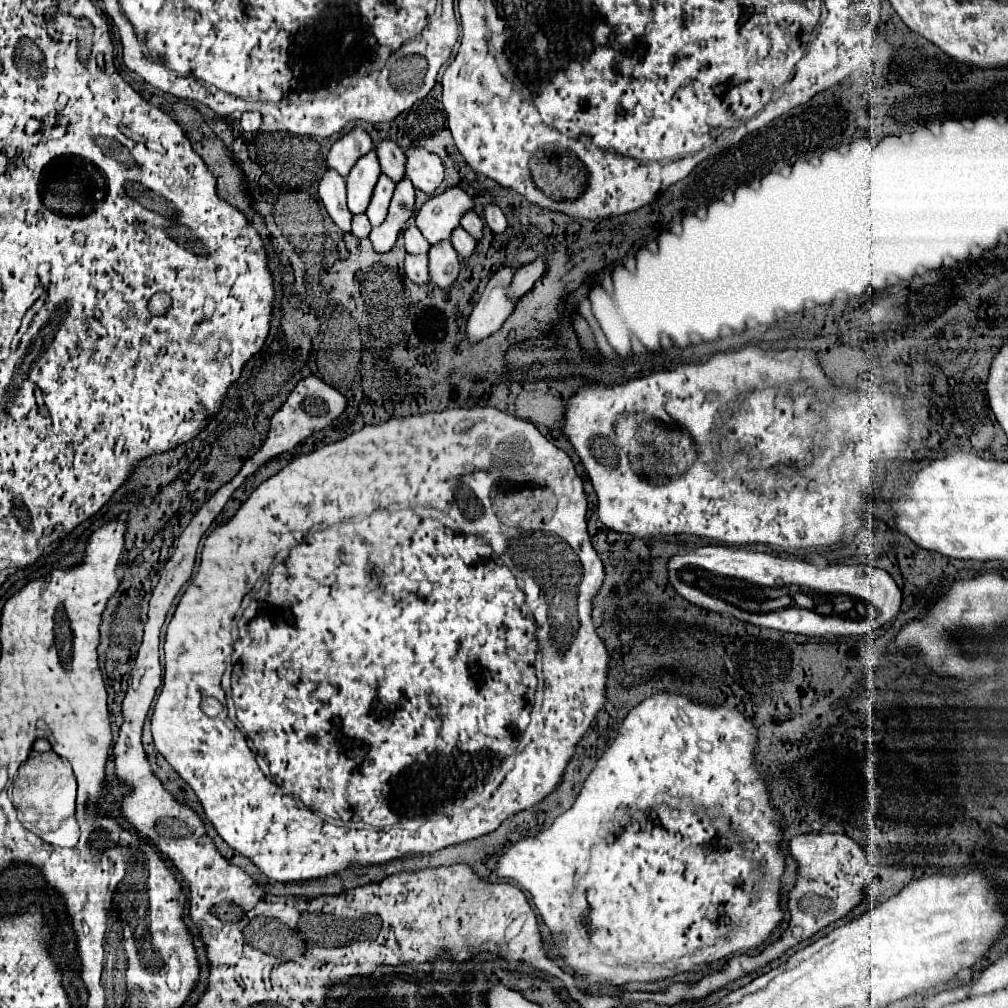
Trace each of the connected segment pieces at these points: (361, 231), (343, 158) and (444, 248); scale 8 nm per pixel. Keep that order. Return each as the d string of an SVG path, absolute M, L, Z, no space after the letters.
M355 214L353 216L353 220L351 220L351 232L355 236L365 238L369 234L369 228L371 228L371 224L369 224L369 220L367 220L365 214Z
M351 128L331 146L327 154L327 166L335 168L341 176L347 176L357 158L361 158L371 148L373 148L371 136L363 128Z
M449 240L429 248L429 276L439 288L449 288L459 274L459 258Z

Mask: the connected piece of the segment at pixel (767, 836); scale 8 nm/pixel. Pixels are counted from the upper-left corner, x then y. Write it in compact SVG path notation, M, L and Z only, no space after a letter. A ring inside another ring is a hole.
M653 694L639 706L629 710L627 718L619 728L619 736L599 758L593 772L587 776L575 804L567 812L563 812L547 830L533 838L523 838L503 852L497 864L497 874L503 878L511 878L531 894L531 900L537 906L545 924L559 934L557 936L559 956L565 958L565 966L569 970L583 976L585 988L599 986L601 982L609 982L611 986L623 986L633 980L647 982L673 976L675 972L681 970L697 970L705 962L713 962L731 952L759 944L759 940L765 940L781 922L783 914L779 910L779 876L785 866L785 858L777 848L777 842L781 840L779 824L781 816L771 810L767 784L755 770L753 764L755 740L757 730L745 716L739 716L739 712L727 708L705 708L703 704L693 704L693 700L689 700L687 696ZM751 838L761 838L761 848L759 844L755 844L755 852L761 850L761 858L757 858L761 870L755 874L753 862L745 858L745 852L749 852Z

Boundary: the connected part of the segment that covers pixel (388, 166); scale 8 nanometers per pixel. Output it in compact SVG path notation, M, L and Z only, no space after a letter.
M389 138L387 140L379 140L375 144L375 152L377 152L377 158L379 158L381 170L385 174L389 174L389 178L393 178L397 182L397 180L401 180L401 176L405 176L405 170L403 170L405 154L397 146L395 140L389 140Z

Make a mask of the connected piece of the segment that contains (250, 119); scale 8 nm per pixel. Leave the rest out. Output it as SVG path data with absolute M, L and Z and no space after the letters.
M245 112L241 116L241 128L245 132L257 132L261 126L261 114L259 112Z

